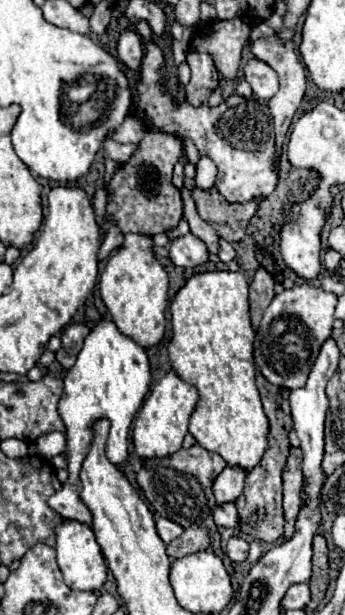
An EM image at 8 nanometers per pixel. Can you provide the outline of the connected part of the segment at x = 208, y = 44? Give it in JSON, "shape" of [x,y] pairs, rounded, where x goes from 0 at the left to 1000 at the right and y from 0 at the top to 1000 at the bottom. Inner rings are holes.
{"shape":[[[696,29],[638,33],[626,39],[597,39],[562,59],[562,81],[603,85],[649,127],[684,127],[696,111],[696,88],[725,62],[725,42]]]}

